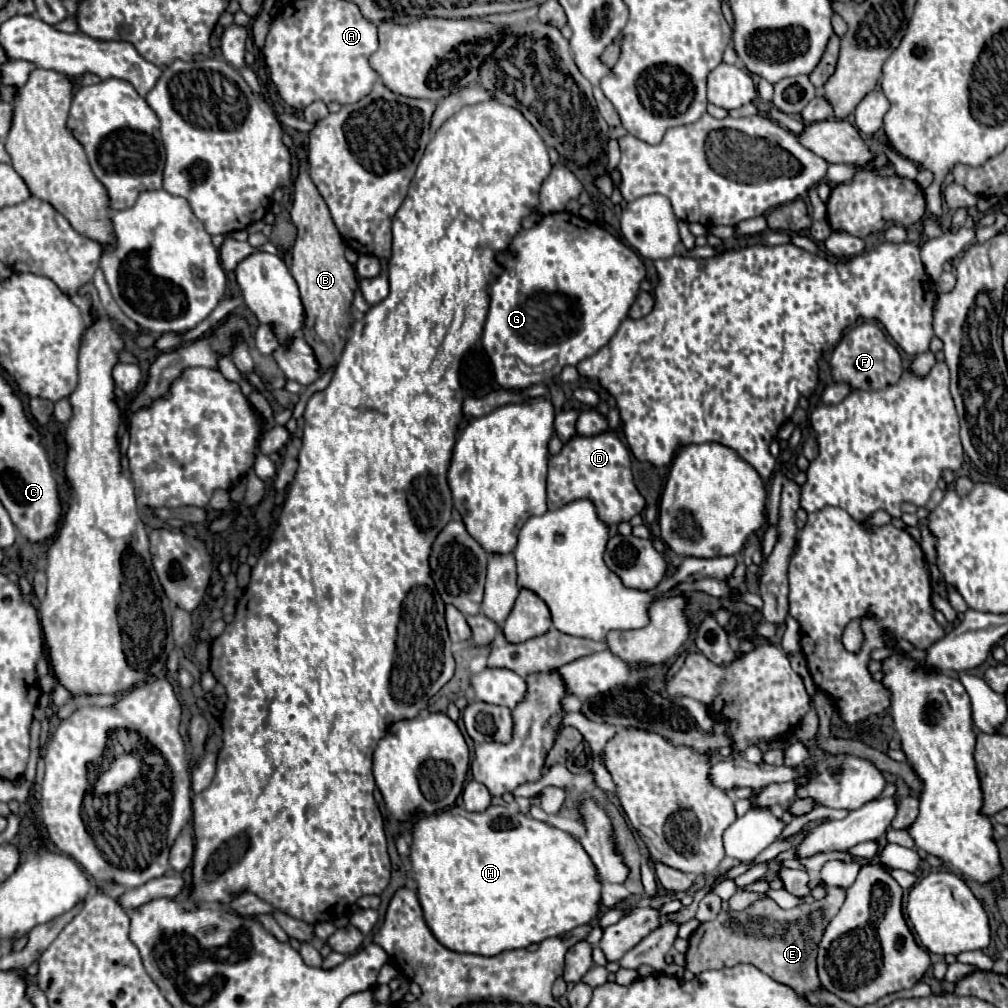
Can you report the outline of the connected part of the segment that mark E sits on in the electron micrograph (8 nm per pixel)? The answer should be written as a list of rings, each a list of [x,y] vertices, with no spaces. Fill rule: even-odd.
[[[827,887],[827,897],[813,903],[801,903],[799,907],[785,911],[773,899],[763,897],[749,905],[745,911],[721,911],[717,919],[701,923],[697,931],[689,937],[687,949],[687,969],[691,973],[701,973],[707,969],[735,967],[739,963],[751,963],[759,967],[765,975],[779,983],[789,985],[799,995],[807,997],[819,987],[819,977],[815,969],[817,945],[823,937],[827,923],[835,917],[845,901],[843,887]],[[745,925],[757,925],[757,933],[749,935]],[[771,935],[771,937],[767,937]],[[773,965],[773,971],[771,971]]]

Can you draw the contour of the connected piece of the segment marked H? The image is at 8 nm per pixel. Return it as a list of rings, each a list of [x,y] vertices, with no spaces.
[[[456,805],[439,813],[424,815],[413,826],[413,842],[410,853],[411,865],[413,865],[411,871],[413,871],[415,885],[417,885],[419,903],[423,907],[423,917],[431,929],[431,933],[435,935],[435,939],[441,945],[445,945],[447,949],[457,951],[457,953],[475,953],[475,955],[483,955],[483,957],[493,957],[493,955],[499,955],[503,951],[525,949],[533,943],[541,943],[549,937],[559,937],[559,935],[563,935],[563,933],[567,933],[583,923],[589,923],[599,911],[597,901],[601,897],[601,883],[597,881],[597,871],[595,871],[589,855],[581,847],[581,843],[575,841],[569,833],[559,831],[559,829],[555,829],[543,821],[537,821],[529,815],[513,813],[513,817],[511,817],[511,811],[503,805],[489,805],[483,813],[469,813],[467,809]]]

